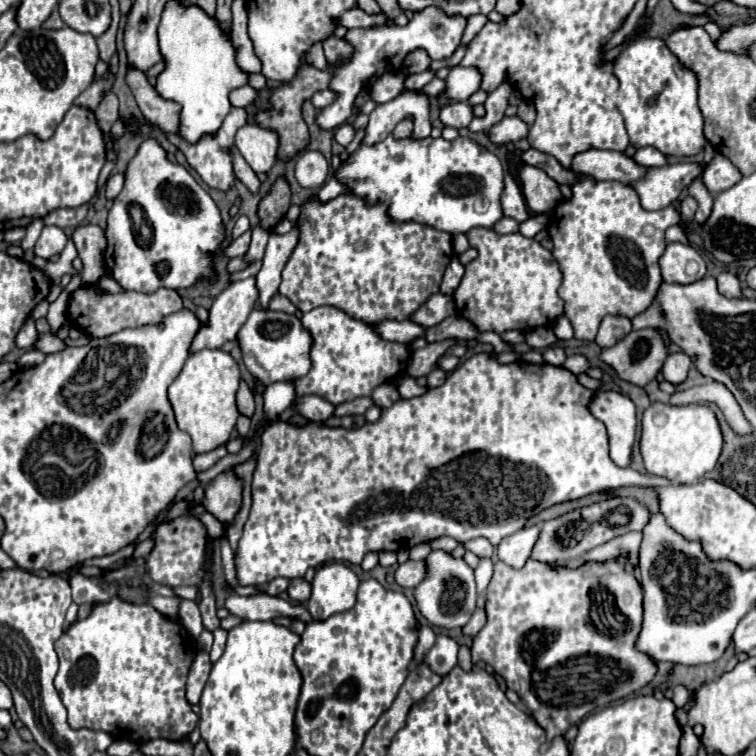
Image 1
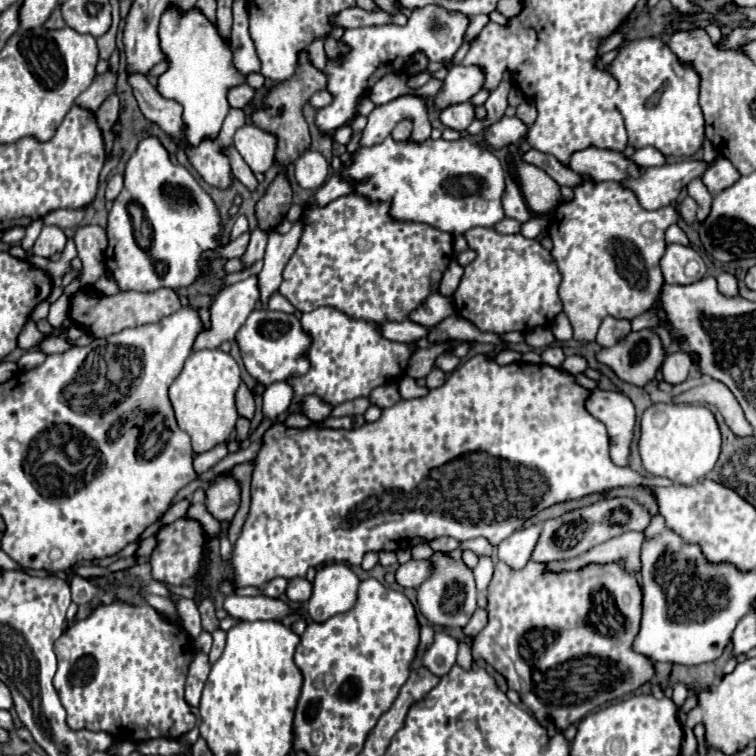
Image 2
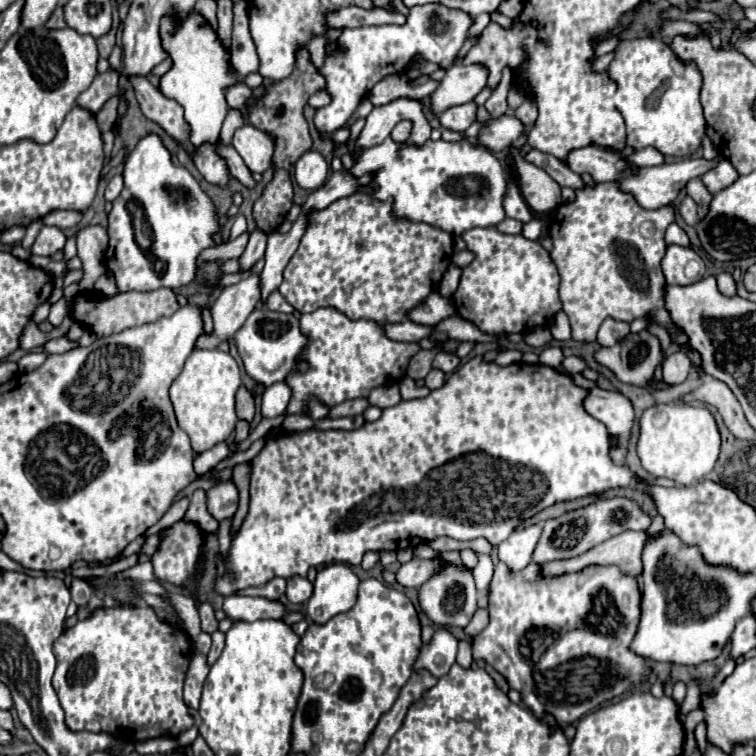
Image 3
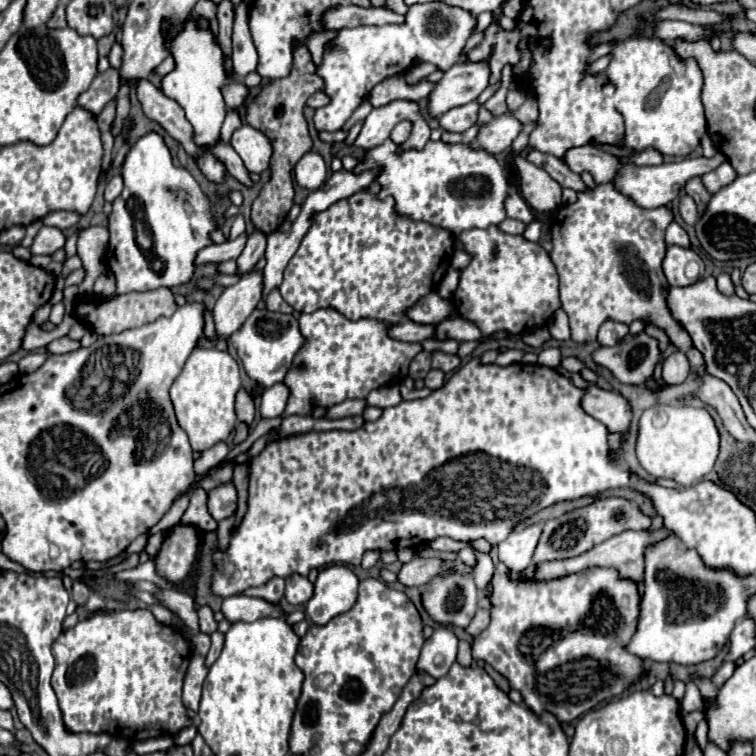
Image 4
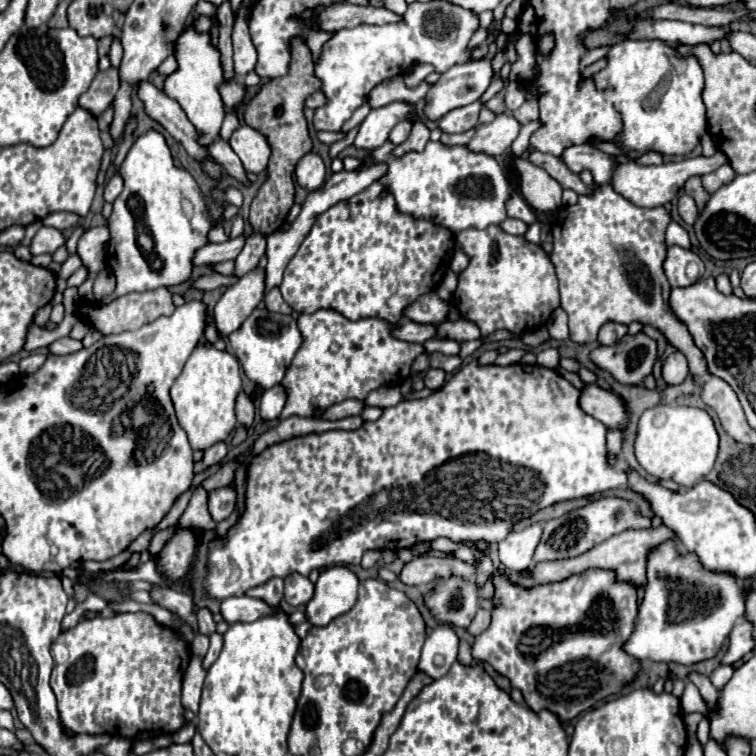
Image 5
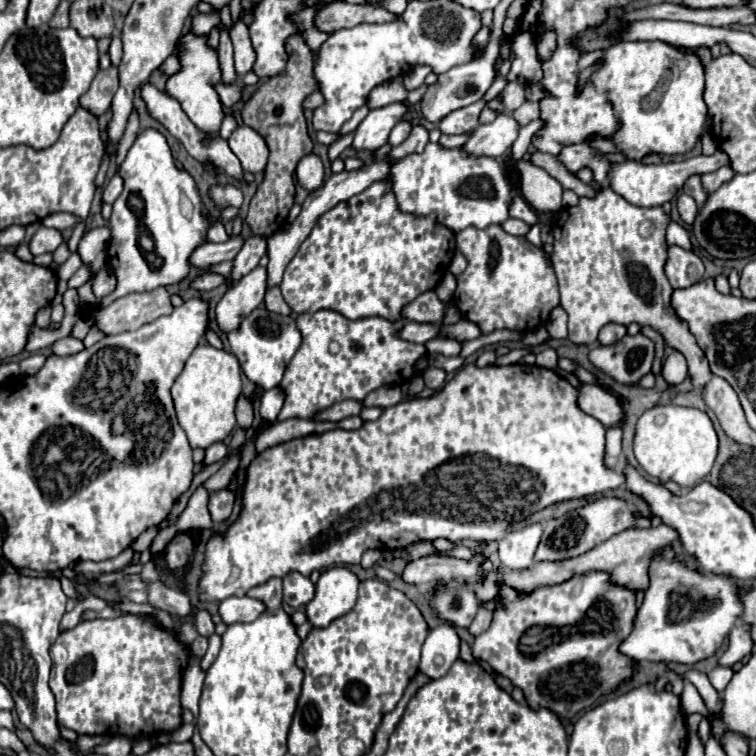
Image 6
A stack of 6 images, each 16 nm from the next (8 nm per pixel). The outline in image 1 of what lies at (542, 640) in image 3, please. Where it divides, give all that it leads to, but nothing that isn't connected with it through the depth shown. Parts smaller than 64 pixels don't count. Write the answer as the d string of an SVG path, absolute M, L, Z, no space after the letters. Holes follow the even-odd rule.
M528 560L528 564L520 570L508 568L504 562L496 562L494 576L486 590L486 614L488 614L486 626L474 636L474 642L472 642L472 662L478 664L480 660L484 660L506 680L510 690L518 692L526 710L546 730L548 740L552 740L552 736L564 734L568 730L568 726L578 724L584 716L596 712L598 708L604 708L612 702L618 702L626 696L636 694L642 686L646 686L656 676L654 660L650 656L644 656L642 652L636 652L636 648L634 648L634 642L636 642L636 636L640 634L640 624L642 624L642 586L638 584L636 576L632 572L624 570L620 564L584 564L584 568L576 568L576 570L568 570L568 572L552 572L552 568L548 568L548 564L536 562L536 560Z

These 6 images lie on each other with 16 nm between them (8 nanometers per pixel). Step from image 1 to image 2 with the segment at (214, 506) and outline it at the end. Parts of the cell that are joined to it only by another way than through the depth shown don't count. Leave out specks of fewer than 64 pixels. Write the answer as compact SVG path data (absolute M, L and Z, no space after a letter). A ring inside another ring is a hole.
M232 476L216 478L206 490L206 508L218 520L232 520L240 506L240 488Z

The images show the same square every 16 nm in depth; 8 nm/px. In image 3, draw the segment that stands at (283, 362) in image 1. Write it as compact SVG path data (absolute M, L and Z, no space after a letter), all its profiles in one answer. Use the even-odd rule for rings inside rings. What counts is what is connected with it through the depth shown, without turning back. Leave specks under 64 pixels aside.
M264 306L256 308L248 316L244 326L232 336L230 342L238 348L238 354L242 358L242 364L248 376L266 388L276 382L282 382L292 370L306 370L304 362L294 362L308 342L306 336L300 332L300 324L294 314L270 312Z

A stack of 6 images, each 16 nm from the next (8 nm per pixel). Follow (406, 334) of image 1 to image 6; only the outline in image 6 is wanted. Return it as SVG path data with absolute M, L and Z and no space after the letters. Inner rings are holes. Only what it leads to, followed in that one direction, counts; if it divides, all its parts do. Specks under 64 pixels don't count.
M406 322L400 330L400 338L410 342L428 342L432 338L440 336L440 324L418 324L418 322Z

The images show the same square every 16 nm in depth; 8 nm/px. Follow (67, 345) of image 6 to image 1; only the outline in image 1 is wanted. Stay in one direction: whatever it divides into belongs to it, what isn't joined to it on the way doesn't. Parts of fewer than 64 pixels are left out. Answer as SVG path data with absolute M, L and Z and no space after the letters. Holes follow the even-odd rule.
M42 334L40 336L40 340L36 342L36 348L40 350L40 352L44 352L44 354L52 354L52 352L62 352L62 350L66 350L68 346L64 344L64 340L62 338L58 338L58 336L54 336L54 334Z

